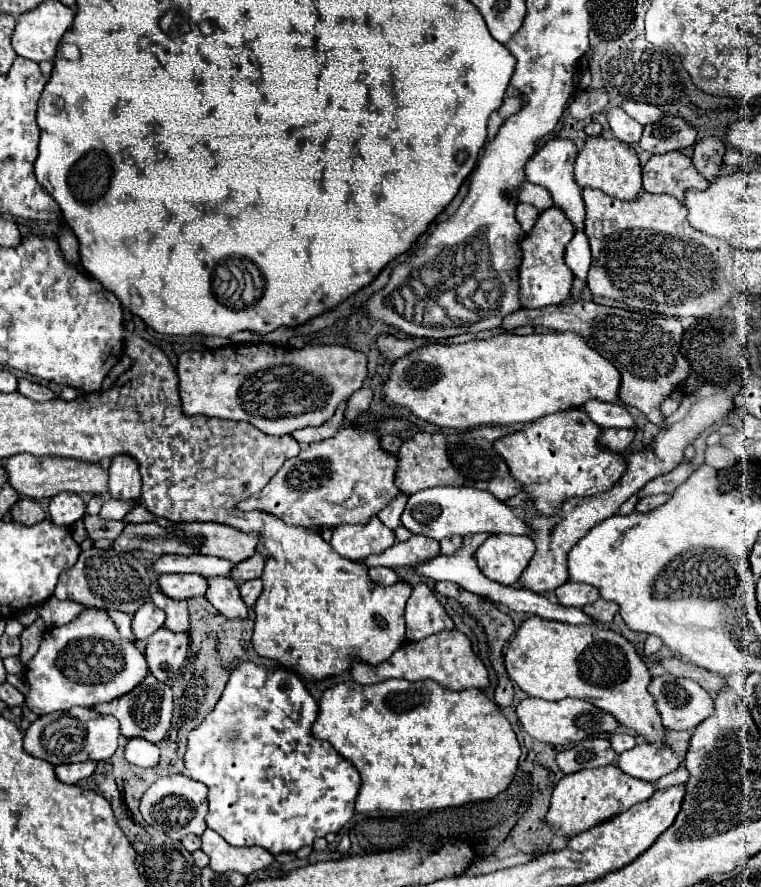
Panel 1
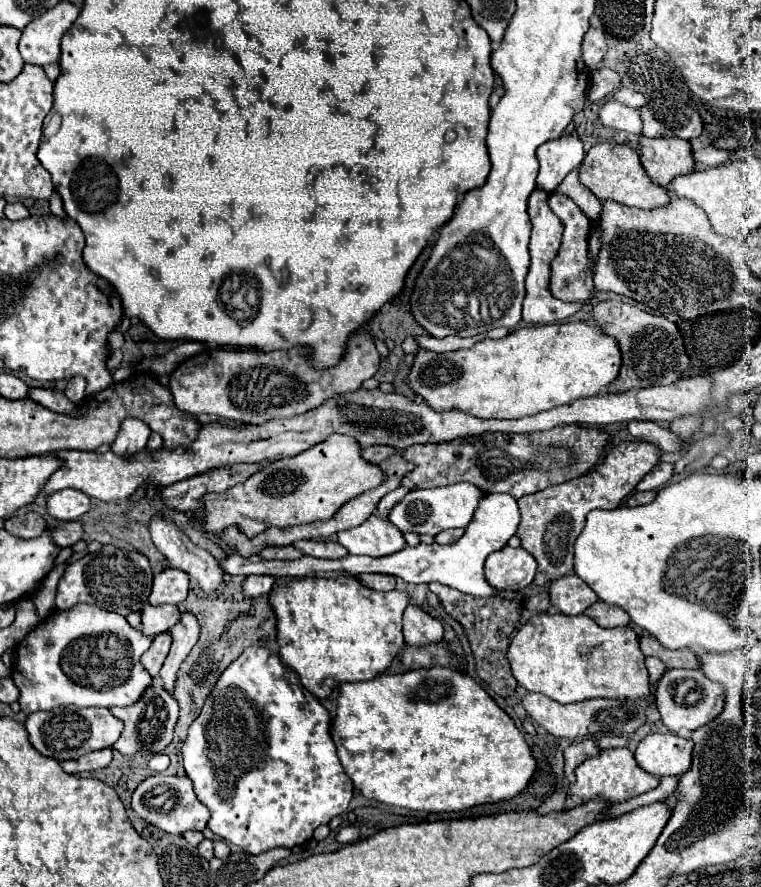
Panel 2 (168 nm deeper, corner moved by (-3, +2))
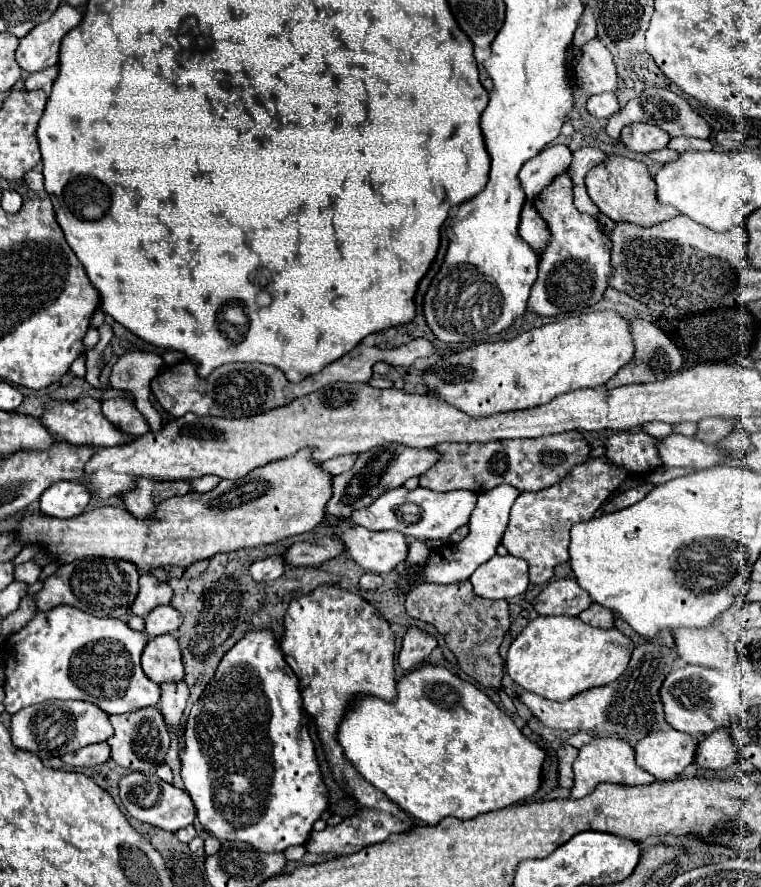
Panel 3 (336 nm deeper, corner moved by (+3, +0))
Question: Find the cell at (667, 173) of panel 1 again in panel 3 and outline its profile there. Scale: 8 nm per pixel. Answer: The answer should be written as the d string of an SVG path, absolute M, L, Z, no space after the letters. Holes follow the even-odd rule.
M642 122L634 126L624 126L620 140L634 152L652 152L666 148L670 136L664 130L658 130L658 126L646 126Z

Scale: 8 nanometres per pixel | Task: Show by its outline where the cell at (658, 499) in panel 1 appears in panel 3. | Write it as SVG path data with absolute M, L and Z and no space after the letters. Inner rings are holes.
M644 484L644 486L638 486L638 488L630 488L630 490L622 492L622 494L616 494L614 498L610 498L610 500L606 502L604 512L606 512L606 514L610 514L610 512L616 512L616 510L622 510L622 508L632 506L632 504L640 502L640 500L642 500L642 498L644 498L652 488L654 488L654 486Z

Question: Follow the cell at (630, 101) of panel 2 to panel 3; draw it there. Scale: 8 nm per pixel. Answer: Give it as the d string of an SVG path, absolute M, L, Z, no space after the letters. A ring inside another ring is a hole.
M598 38L590 40L582 48L582 58L576 66L576 84L588 94L602 94L602 92L616 92L618 90L616 80L618 78L612 54Z

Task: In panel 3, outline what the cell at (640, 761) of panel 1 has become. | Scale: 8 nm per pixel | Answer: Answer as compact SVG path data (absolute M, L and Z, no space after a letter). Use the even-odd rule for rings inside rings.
M678 730L652 732L636 744L636 762L656 780L674 780L694 762L698 740Z

